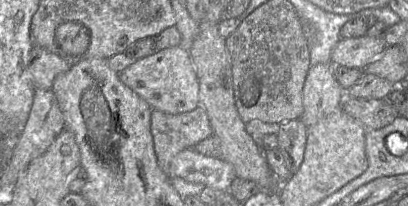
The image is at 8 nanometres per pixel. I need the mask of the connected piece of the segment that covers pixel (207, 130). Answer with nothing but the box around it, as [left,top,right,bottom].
[151,105,213,174]

